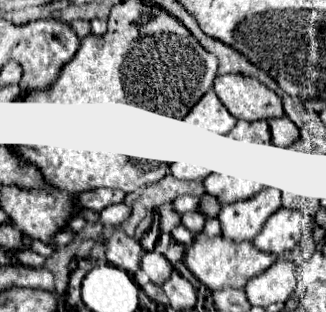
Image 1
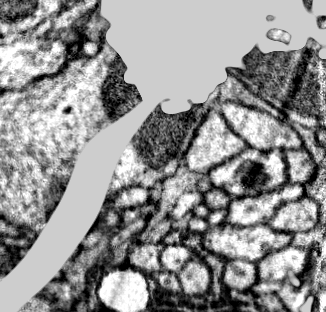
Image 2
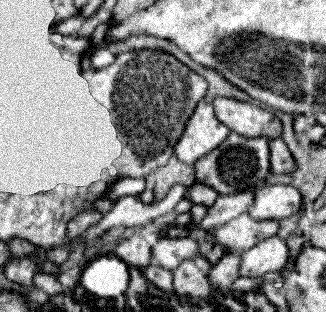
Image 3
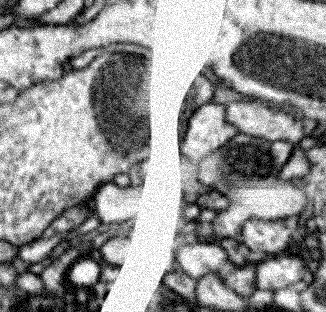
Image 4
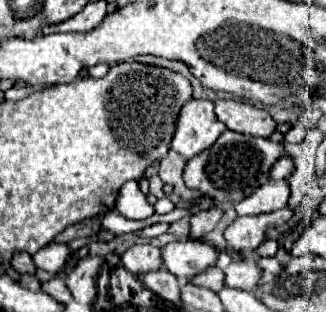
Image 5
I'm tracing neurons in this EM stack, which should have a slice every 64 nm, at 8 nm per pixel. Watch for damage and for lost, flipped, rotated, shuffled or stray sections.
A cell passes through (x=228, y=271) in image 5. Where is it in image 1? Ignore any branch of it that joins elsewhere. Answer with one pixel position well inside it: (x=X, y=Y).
(x=277, y=286)

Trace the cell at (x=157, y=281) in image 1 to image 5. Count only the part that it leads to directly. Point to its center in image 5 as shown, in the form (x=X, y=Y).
(x=185, y=259)

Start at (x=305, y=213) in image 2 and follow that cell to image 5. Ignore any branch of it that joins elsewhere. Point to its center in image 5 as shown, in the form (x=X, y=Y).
(x=273, y=196)

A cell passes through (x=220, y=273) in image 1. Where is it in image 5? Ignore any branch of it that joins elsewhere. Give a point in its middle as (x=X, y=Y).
(x=247, y=234)

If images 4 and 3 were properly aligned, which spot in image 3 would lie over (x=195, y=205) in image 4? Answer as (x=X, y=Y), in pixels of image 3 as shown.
(x=178, y=202)

